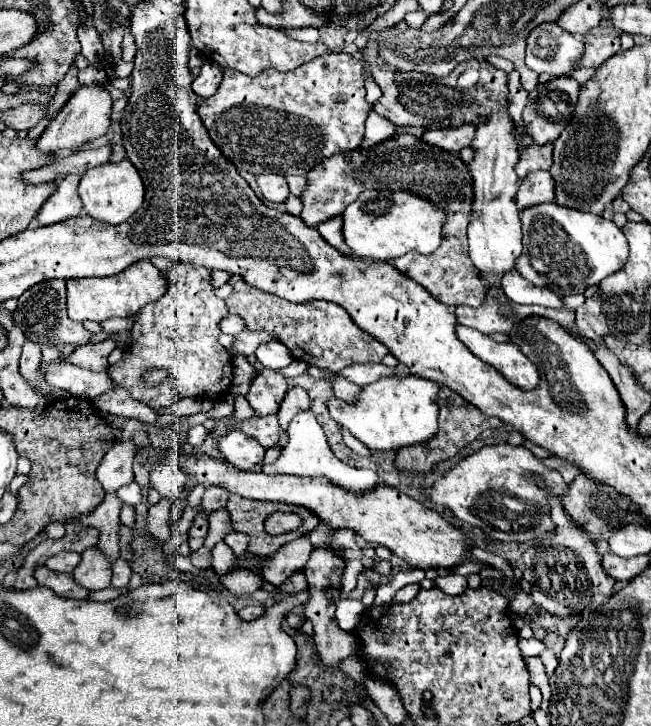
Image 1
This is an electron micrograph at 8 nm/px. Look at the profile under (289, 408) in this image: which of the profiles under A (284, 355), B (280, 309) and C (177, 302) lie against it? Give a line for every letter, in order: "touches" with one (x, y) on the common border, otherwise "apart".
A: apart
B: apart
C: apart

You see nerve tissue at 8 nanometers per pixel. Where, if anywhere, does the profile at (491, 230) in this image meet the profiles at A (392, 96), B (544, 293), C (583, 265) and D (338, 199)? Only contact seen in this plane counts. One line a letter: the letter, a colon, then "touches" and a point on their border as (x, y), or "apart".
A: touches (495, 112)
B: touches (503, 277)
C: touches (521, 241)
D: touches (466, 231)

